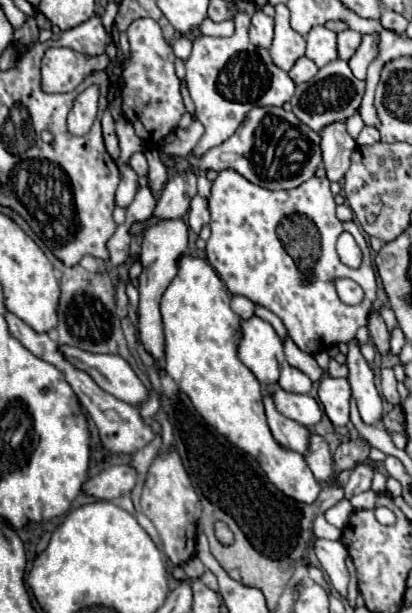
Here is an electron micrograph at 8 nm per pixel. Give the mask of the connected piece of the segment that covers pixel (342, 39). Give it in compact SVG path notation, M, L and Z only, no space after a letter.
M344 30L338 34L338 54L342 60L352 58L352 54L356 52L356 48L362 42L362 34L354 32L354 30Z

